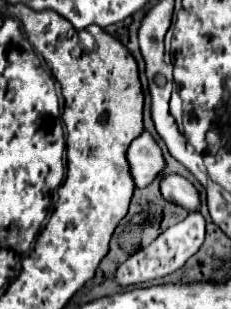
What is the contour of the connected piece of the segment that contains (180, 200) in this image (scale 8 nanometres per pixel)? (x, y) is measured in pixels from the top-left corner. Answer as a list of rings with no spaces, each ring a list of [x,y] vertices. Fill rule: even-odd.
[[[177,174],[161,176],[161,192],[163,192],[165,200],[175,202],[189,212],[195,212],[201,206],[199,190],[183,176],[177,176]]]

